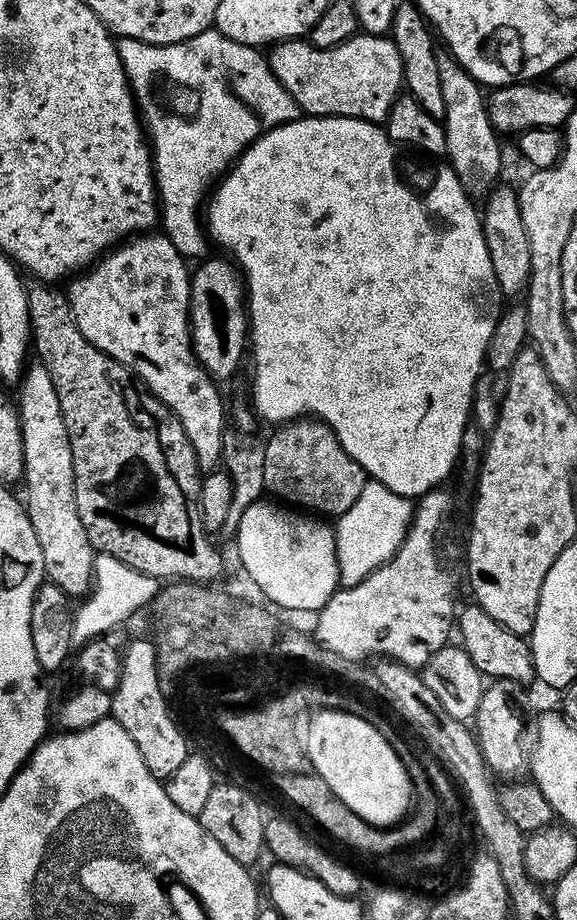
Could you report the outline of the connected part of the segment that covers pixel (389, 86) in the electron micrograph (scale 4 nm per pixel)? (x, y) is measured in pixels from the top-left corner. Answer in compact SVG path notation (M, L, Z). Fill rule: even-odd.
M357 34L333 48L319 48L308 38L281 40L280 43L271 45L269 52L272 53L267 53L266 59L274 78L278 78L282 86L286 86L294 102L298 102L301 113L308 116L345 116L383 125L404 88L402 54L398 54L398 46L394 46L387 35Z

